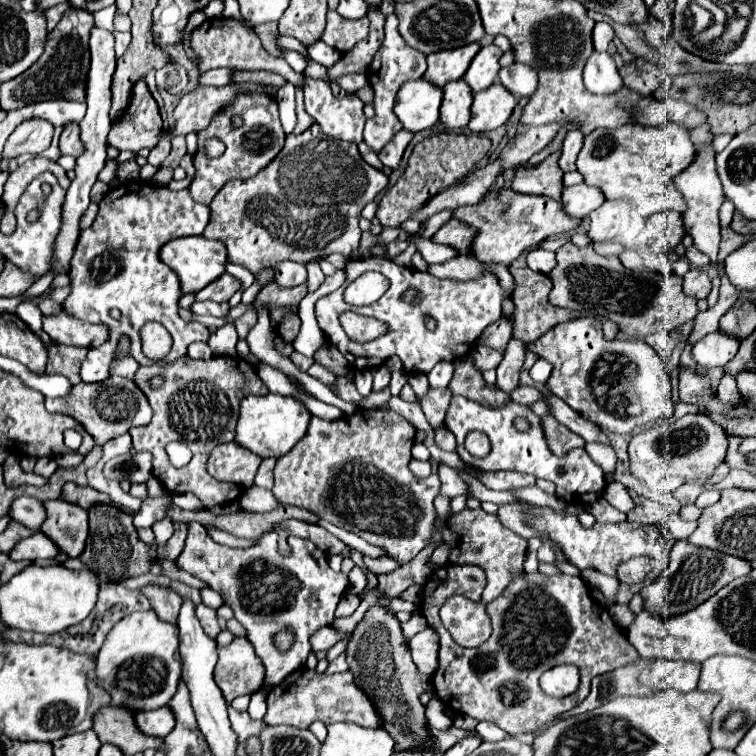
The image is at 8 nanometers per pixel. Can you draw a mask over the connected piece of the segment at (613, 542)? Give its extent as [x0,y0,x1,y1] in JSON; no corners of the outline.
[532,505,666,575]

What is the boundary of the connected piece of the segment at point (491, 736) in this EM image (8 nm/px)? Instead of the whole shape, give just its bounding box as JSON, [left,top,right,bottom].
[476,721,506,741]

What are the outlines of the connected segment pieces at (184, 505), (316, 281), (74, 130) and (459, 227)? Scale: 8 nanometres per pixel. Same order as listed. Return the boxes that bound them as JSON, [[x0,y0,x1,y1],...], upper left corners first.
[[172,493,204,510],[307,263,325,293],[60,123,84,155],[432,219,476,253]]

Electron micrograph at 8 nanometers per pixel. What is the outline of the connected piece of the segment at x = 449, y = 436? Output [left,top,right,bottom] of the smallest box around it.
[434,429,456,452]

